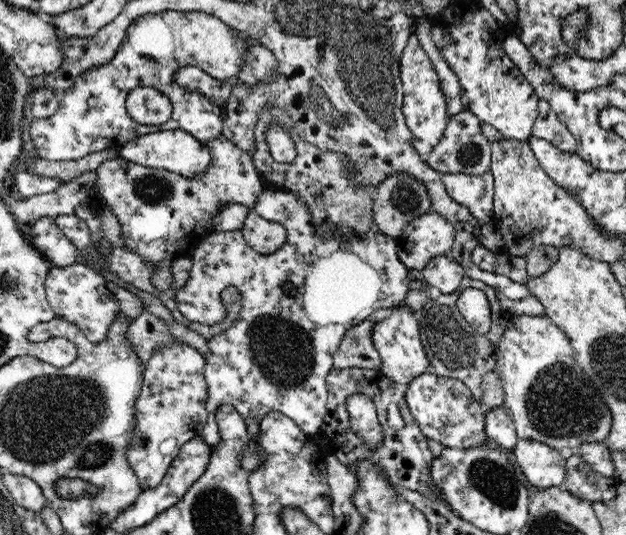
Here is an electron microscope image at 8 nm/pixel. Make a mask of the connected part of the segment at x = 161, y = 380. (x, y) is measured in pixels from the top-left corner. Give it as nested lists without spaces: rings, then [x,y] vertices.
[[[184,342],[165,344],[144,363],[143,386],[134,404],[135,430],[126,457],[142,490],[155,488],[165,476],[180,447],[199,434],[208,412],[204,380],[206,358]]]

